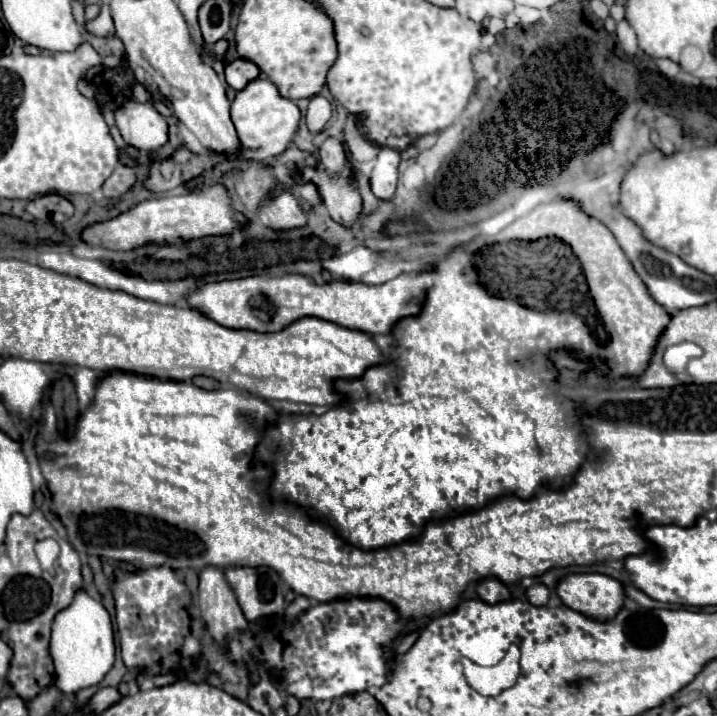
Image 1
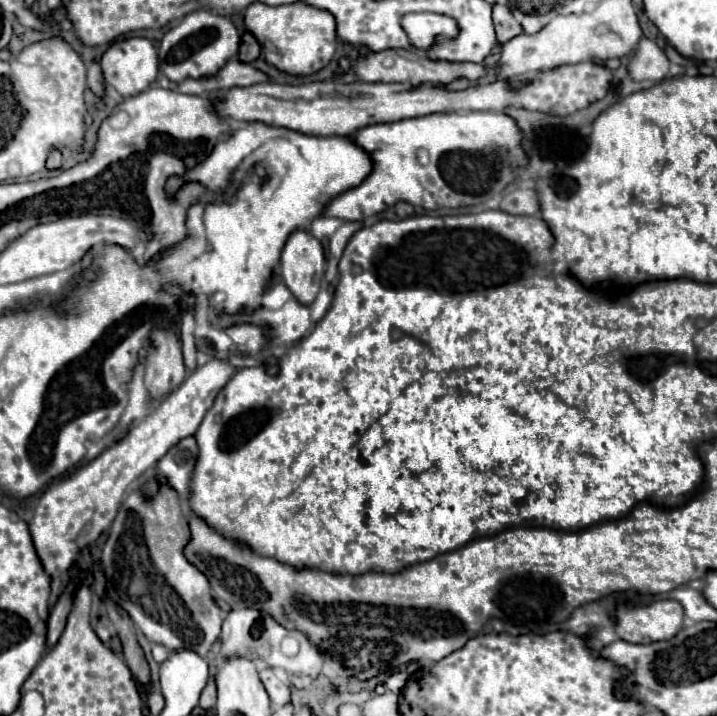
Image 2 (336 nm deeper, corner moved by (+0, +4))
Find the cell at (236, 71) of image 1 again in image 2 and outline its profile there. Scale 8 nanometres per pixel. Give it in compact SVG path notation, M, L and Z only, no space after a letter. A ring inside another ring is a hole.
M245 32L241 38L241 48L239 48L239 60L241 62L253 62L259 58L259 44L251 32Z

